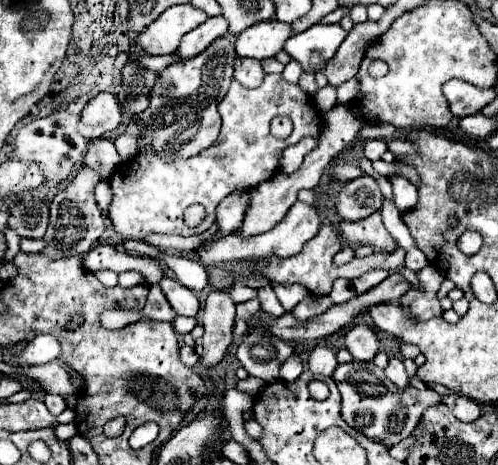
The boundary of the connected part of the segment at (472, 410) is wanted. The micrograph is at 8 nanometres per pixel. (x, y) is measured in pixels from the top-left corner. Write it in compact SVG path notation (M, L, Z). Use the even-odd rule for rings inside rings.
M455 395L453 397L453 409L451 413L459 419L459 421L465 421L465 423L473 423L475 419L481 417L481 411L479 411L479 405L469 399L469 397L463 397L463 395Z

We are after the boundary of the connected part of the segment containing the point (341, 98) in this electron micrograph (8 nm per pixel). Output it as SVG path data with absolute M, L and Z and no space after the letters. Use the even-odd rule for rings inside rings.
M353 77L345 85L337 87L337 101L339 103L351 103L353 97L357 95L357 87L359 87L359 79L357 77Z

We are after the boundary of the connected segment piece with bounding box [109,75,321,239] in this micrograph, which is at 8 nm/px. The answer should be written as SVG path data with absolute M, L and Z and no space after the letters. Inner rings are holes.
M265 75L265 81L255 87L255 89L247 89L241 87L237 81L231 83L227 95L223 97L223 101L217 105L219 115L223 119L221 125L221 133L217 137L217 143L213 143L213 147L201 151L199 155L193 155L189 159L165 159L165 155L157 155L153 151L153 147L145 145L137 157L133 157L131 161L125 161L121 165L115 167L109 183L113 189L113 201L109 205L109 219L115 227L117 233L123 235L123 239L143 239L147 233L173 233L173 235L199 235L203 231L207 231L207 227L213 225L215 219L215 207L217 203L227 197L233 191L243 191L243 189L253 189L259 183L271 179L277 173L279 161L283 157L283 151L289 145L299 143L303 137L311 135L317 137L321 131L321 115L319 111L311 105L311 99L307 93L301 91L299 85L289 85L281 75ZM285 115L293 121L293 131L287 139L277 139L269 133L269 123L273 117ZM189 205L203 205L207 215L203 219L201 225L197 227L187 227L183 221L183 213Z

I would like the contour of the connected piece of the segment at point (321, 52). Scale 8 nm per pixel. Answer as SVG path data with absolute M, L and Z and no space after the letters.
M339 23L335 25L313 25L303 33L291 35L283 49L291 59L295 59L305 73L319 73L325 69L329 57L335 55L337 47L345 39L345 31Z

